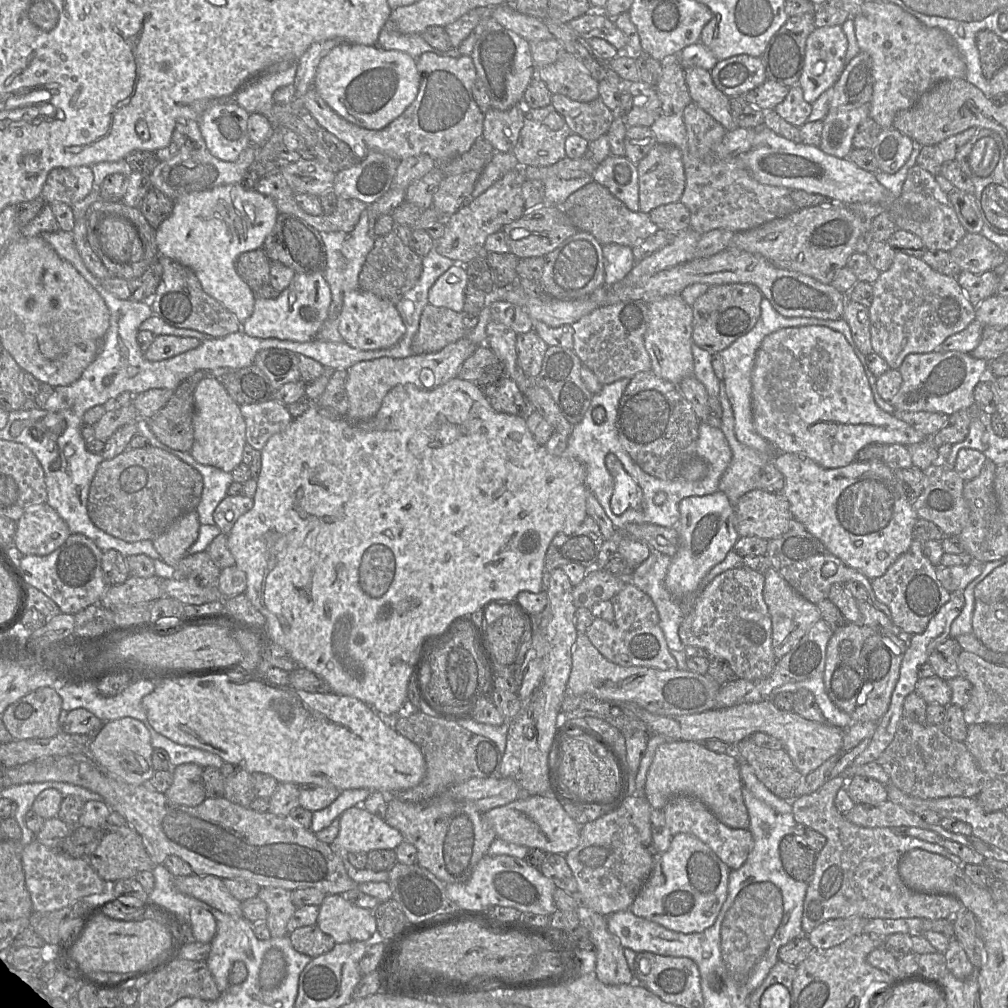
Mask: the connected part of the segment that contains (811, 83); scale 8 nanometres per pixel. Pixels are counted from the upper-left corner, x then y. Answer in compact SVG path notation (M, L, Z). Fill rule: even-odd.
M839 25L816 28L810 33L806 40L805 61L799 79L806 102L812 105L824 91L835 85L845 68L847 47L847 38Z

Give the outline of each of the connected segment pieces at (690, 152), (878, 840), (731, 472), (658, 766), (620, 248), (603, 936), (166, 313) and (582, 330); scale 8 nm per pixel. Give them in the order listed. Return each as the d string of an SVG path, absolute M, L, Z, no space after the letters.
M694 102L683 111L686 143L680 148L685 172L685 188L680 198L690 212L690 228L699 234L714 229L746 231L798 210L790 189L761 184L753 178L739 155L726 160L714 160L712 149L727 130Z
M836 776L816 791L791 801L795 821L826 838L824 848L816 855L814 874L808 882L803 903L803 935L830 919L853 916L867 919L952 918L961 910L962 903L952 895L911 890L899 875L899 860L907 851L921 849L948 858L959 867L964 867L964 862L941 844L898 835L889 827L869 828L849 822L835 806L835 797L847 781L846 776Z
M722 381L718 399L722 408L720 428L732 452L731 462L720 479L719 489L727 492L728 500L734 508L742 495L756 488L761 470L769 462L774 462L778 451L771 449L769 453L762 453L740 443L734 433L731 403Z
M667 741L655 752L643 796L653 809L660 811L676 796L691 796L701 801L726 826L748 829L750 817L742 791L739 759L732 752L712 752L693 741Z
M602 244L605 285L624 279L635 265L632 248L620 244Z
M580 905L578 912L583 913L584 926L595 947L597 978L607 985L631 984L634 974L628 966L624 947L620 940L608 929L608 916L590 911Z
M163 255L159 256L159 261L163 273L157 290L149 301L153 314L173 327L195 330L213 337L224 337L241 331L237 318L203 290L190 268Z
M627 300L611 306L600 307L571 325L573 329L572 351L582 366L590 369L602 385L609 385L623 378L632 378L640 372L651 370L650 357L644 346L644 334L648 326L648 304L640 300Z

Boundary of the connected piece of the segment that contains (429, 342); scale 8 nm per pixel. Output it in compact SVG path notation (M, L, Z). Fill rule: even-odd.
M427 304L422 310L419 327L412 338L413 355L431 354L466 336L463 312Z

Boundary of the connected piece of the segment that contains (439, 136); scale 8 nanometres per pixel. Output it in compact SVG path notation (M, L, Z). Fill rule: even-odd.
M424 53L416 60L416 65L420 75L420 86L415 100L402 114L381 130L368 130L344 120L325 103L314 88L307 91L304 97L304 107L320 127L347 144L351 153L359 159L365 158L370 152L381 152L398 161L411 156L428 155L437 164L446 163L470 150L474 142L482 138L484 114L472 94L473 85L477 80L477 72L471 57L463 55L443 57L434 53Z

